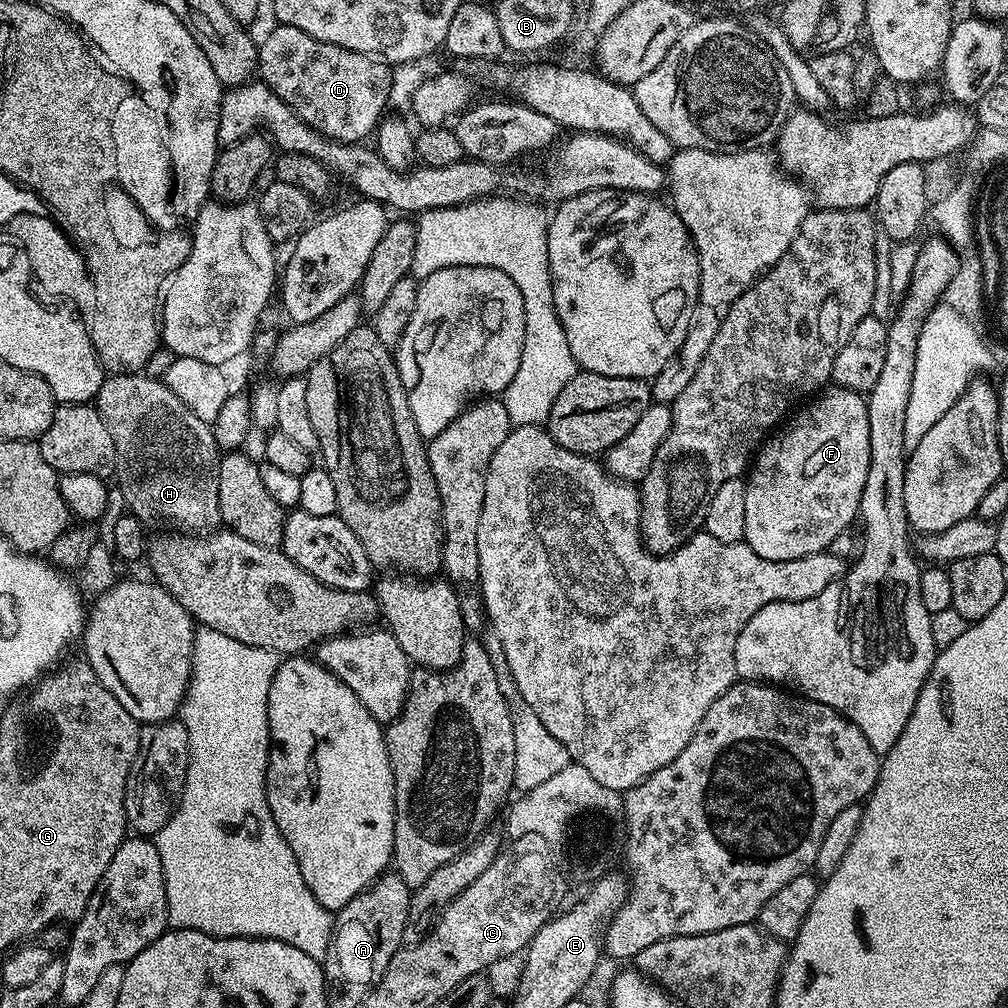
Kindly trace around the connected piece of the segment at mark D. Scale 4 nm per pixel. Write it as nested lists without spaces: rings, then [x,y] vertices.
[[[282,23],[258,44],[258,76],[314,130],[344,144],[364,142],[375,133],[392,92],[393,69],[375,56],[310,38]]]

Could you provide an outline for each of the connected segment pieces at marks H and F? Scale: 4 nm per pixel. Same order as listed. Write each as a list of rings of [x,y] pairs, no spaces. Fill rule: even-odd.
[[[112,374],[104,379],[102,386],[98,390],[94,401],[94,407],[98,410],[98,414],[102,414],[102,422],[106,422],[106,430],[110,430],[110,434],[114,438],[114,446],[116,447],[116,471],[115,475],[120,476],[120,492],[124,495],[124,500],[128,503],[127,511],[131,515],[136,516],[146,526],[152,524],[169,524],[172,528],[177,528],[180,534],[207,534],[221,527],[220,507],[218,506],[218,470],[220,469],[221,449],[216,447],[216,439],[212,433],[212,425],[209,421],[198,418],[198,414],[194,414],[194,410],[190,410],[190,406],[186,406],[186,402],[182,402],[182,398],[178,398],[178,394],[174,394],[172,390],[166,387],[163,379],[152,376],[144,376],[148,374]]]
[[[833,387],[831,391],[805,403],[799,409],[801,412],[791,417],[792,425],[788,432],[781,434],[777,444],[772,438],[765,439],[747,473],[743,543],[748,544],[754,554],[770,558],[770,562],[786,562],[829,551],[833,542],[845,535],[852,523],[857,523],[860,515],[862,486],[866,486],[866,470],[870,470],[868,402],[861,393],[845,388]]]

